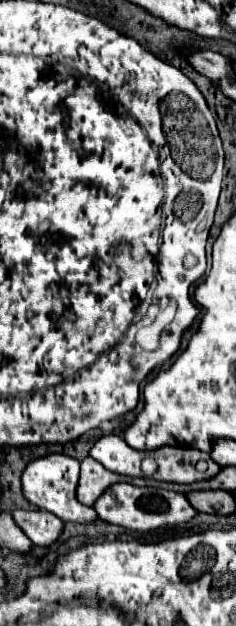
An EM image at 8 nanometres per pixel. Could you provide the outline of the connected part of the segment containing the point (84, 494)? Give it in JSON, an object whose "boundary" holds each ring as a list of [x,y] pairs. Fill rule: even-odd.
{"boundary":[[[85,457],[81,461],[81,479],[77,485],[77,499],[83,505],[93,505],[93,501],[103,493],[105,487],[113,483],[135,483],[131,477],[121,477],[119,473],[111,473],[105,469],[99,461],[93,461],[93,457]]]}

